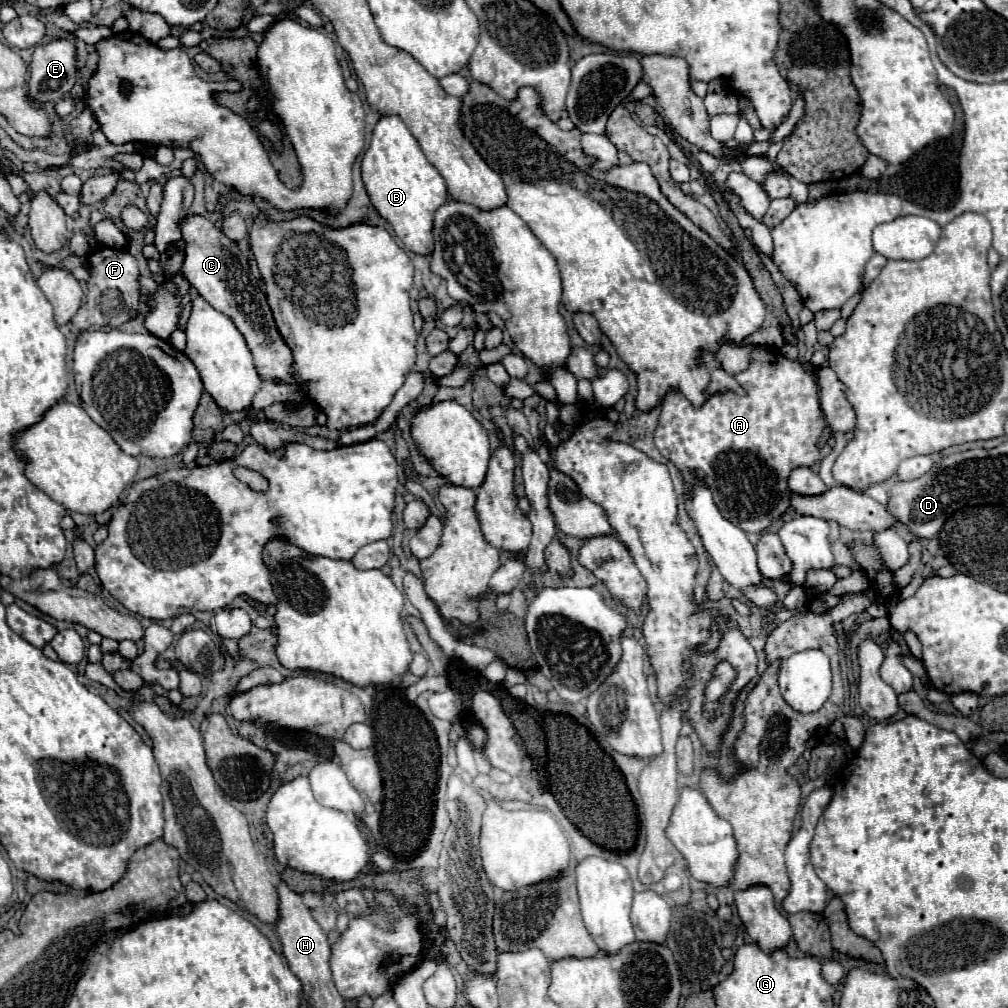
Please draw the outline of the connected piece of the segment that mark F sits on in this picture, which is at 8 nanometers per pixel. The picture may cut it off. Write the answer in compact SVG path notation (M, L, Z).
M100 248L90 258L90 280L86 302L80 306L78 314L72 318L72 332L80 332L84 328L120 328L128 320L134 318L134 312L140 310L142 288L138 282L138 264L128 250L118 248Z

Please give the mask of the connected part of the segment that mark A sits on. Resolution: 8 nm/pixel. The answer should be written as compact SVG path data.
M758 346L752 354L748 370L736 374L736 380L746 390L746 396L740 398L736 394L718 394L706 400L700 410L694 410L682 394L670 392L662 402L660 422L654 432L654 444L660 454L680 470L682 480L688 488L692 488L696 482L702 482L708 490L712 490L714 502L726 520L730 520L744 532L762 534L790 508L790 472L800 466L812 468L822 460L818 438L826 428L826 420L820 408L820 388L816 378L808 374L800 362L792 362L782 356L778 348Z

